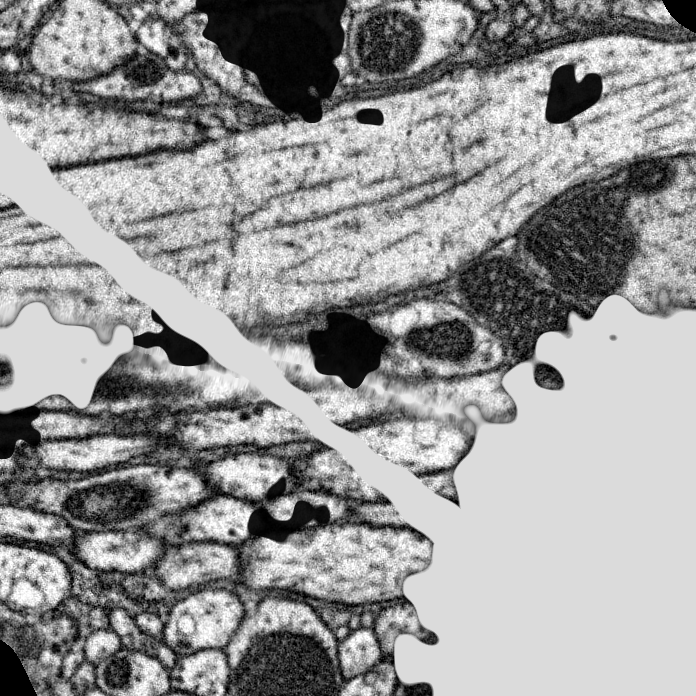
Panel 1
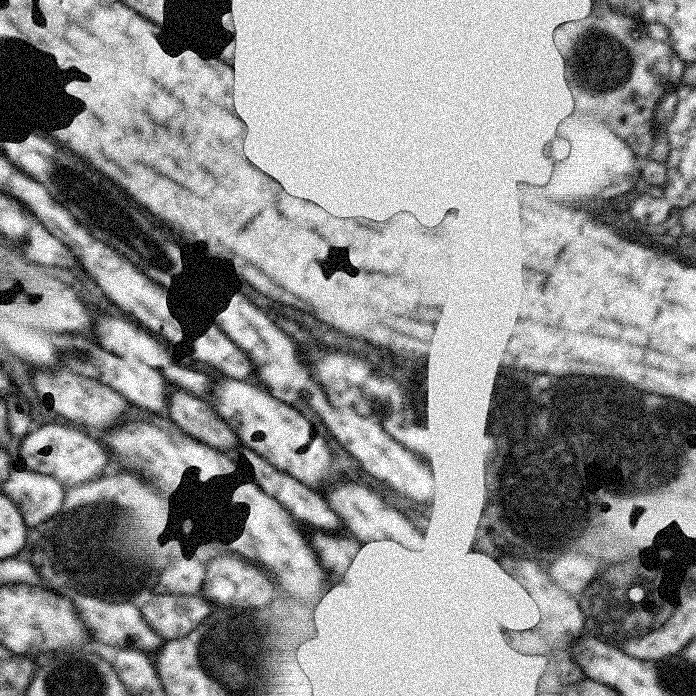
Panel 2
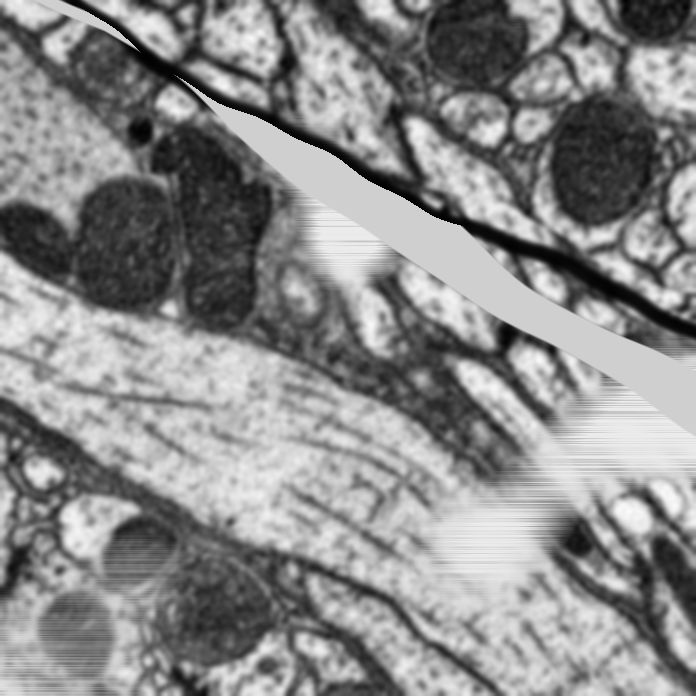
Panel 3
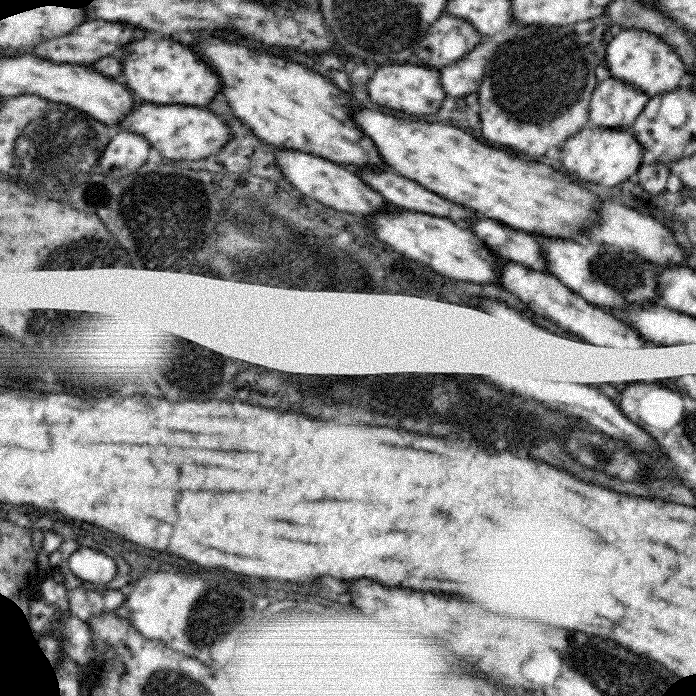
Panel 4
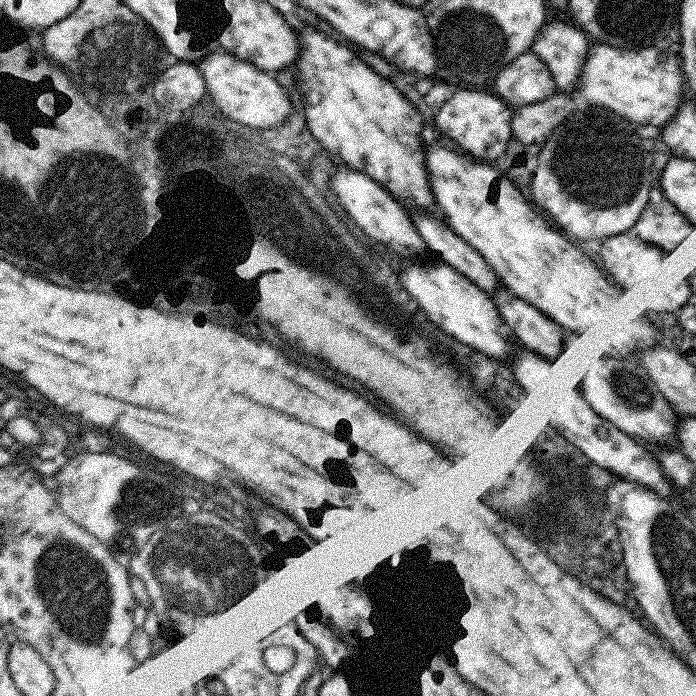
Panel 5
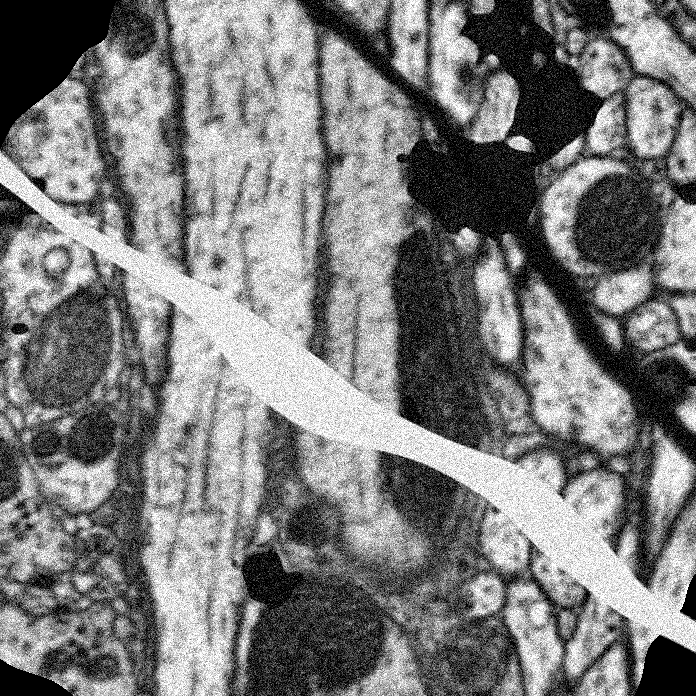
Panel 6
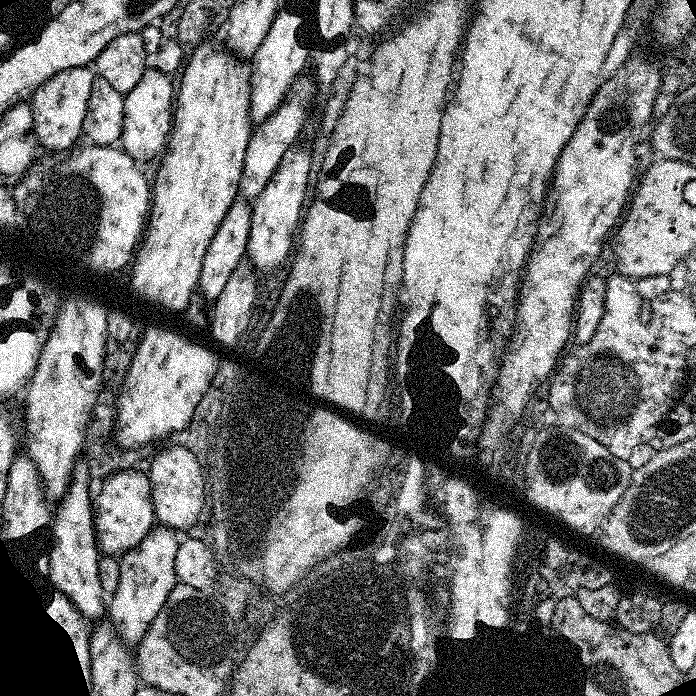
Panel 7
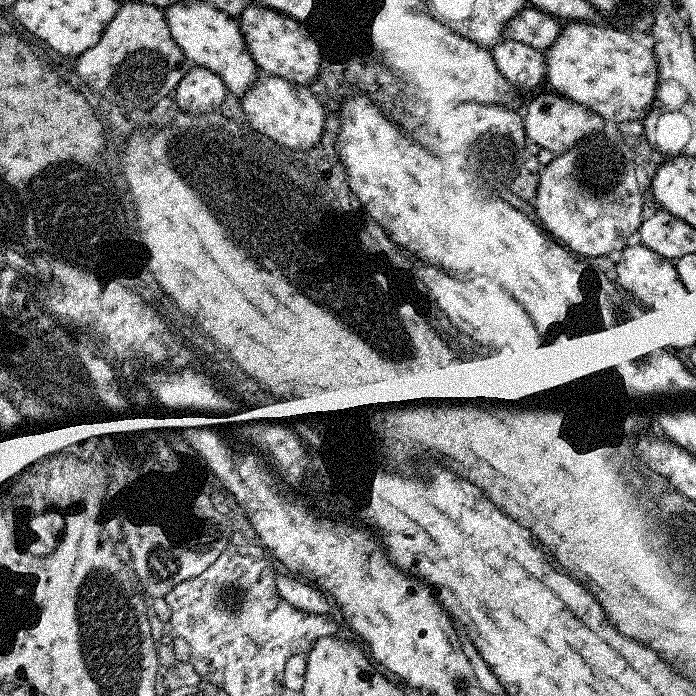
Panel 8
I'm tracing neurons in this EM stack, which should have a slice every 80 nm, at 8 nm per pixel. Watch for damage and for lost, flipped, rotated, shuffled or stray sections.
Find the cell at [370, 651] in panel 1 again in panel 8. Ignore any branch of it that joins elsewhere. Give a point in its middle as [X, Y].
[552, 122]

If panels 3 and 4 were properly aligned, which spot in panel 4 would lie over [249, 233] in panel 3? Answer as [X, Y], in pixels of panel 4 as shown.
[207, 233]

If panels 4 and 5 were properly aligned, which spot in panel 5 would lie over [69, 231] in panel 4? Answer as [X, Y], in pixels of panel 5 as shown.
[102, 146]

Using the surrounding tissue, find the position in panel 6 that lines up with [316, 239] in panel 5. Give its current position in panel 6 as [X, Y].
[439, 387]

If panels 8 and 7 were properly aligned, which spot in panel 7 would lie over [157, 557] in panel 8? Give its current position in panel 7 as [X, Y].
[592, 481]

